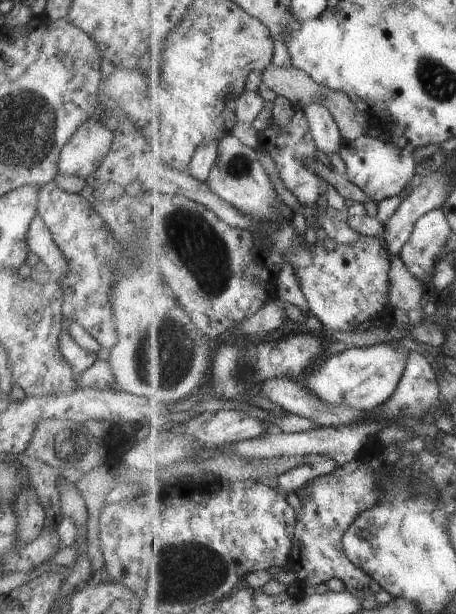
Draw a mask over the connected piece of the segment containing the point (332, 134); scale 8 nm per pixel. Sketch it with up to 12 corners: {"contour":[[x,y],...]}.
{"contour":[[321,103],[304,111],[323,154],[340,154],[345,142],[333,113]]}

